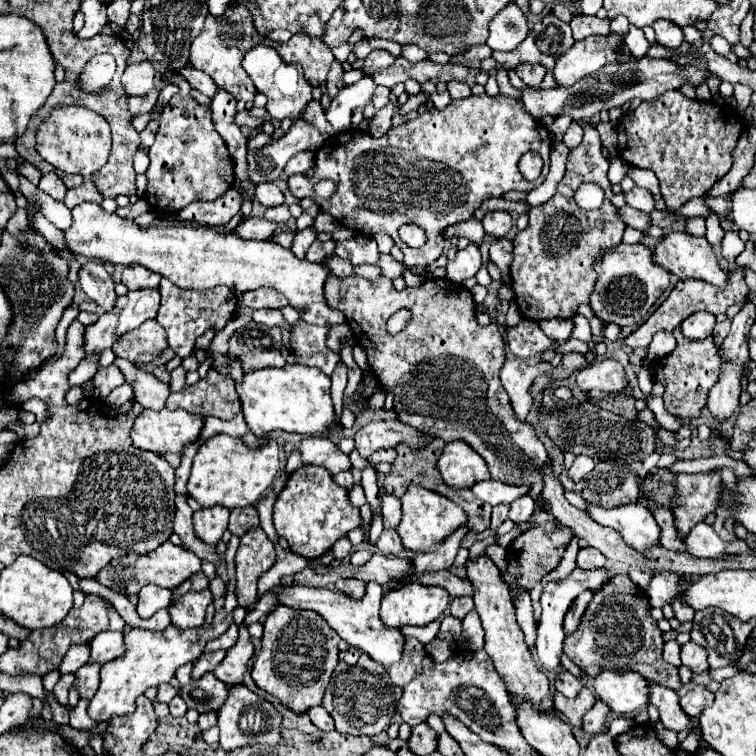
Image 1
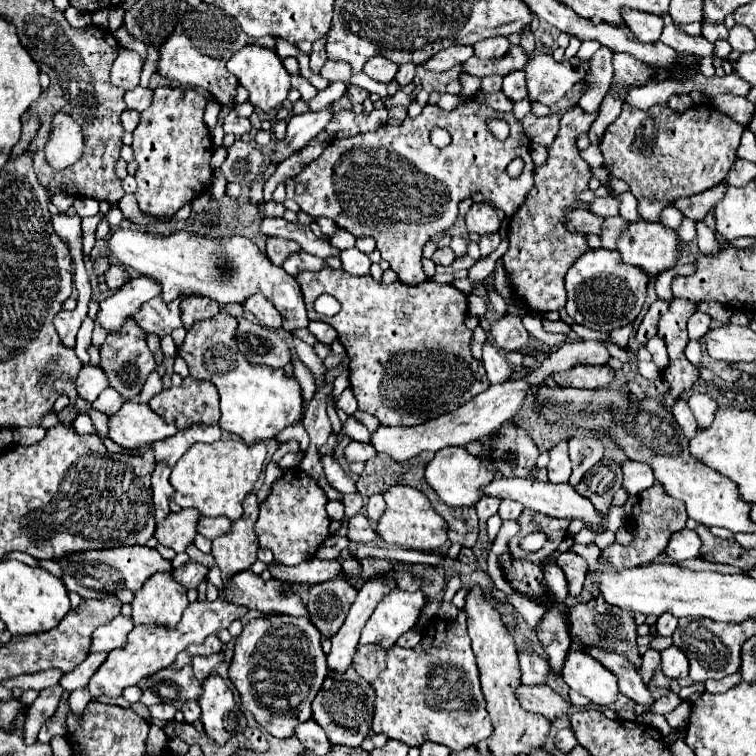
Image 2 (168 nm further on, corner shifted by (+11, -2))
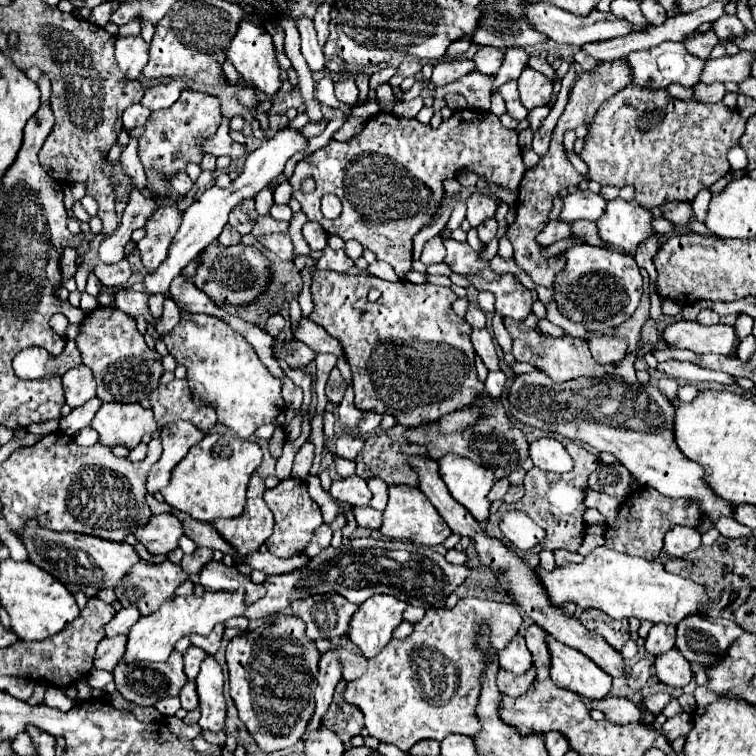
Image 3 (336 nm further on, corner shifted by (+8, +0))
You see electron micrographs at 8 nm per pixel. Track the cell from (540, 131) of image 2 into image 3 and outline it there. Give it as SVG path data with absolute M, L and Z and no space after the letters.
M562 88L562 90L560 90L560 94L558 94L558 100L556 100L554 108L550 110L548 118L542 122L542 128L540 128L540 130L534 134L532 150L534 150L538 156L542 156L542 154L548 150L548 144L550 144L552 130L554 130L554 126L556 126L556 120L560 118L560 114L562 114L562 110L564 110L564 106L566 106L568 92L570 92L570 90L566 90L566 88Z

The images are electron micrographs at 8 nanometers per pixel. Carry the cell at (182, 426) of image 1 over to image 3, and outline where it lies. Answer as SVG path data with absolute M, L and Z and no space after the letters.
M102 404L92 420L92 428L98 432L98 442L108 448L136 448L142 436L152 434L158 424L152 410L144 410L140 404Z

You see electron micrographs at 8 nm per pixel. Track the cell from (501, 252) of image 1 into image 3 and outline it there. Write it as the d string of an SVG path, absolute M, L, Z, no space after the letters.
M484 220L484 224L480 224L480 228L478 228L478 238L484 242L484 244L488 244L494 236L496 236L496 220Z

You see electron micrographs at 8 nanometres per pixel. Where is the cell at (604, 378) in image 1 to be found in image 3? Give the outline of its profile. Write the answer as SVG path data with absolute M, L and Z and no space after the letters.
M534 312L520 322L504 318L504 328L512 336L512 356L516 358L516 362L528 362L528 364L536 366L538 370L546 372L554 382L566 382L566 380L580 378L580 376L592 378L596 360L592 358L592 354L588 350L588 342L584 338L572 338L568 334L564 334L560 338L552 338L552 336L540 332L538 322L540 322L540 318Z

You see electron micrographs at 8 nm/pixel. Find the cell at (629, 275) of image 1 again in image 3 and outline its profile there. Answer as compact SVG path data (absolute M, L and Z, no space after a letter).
M576 244L564 252L564 268L556 274L554 296L562 316L582 322L596 334L612 334L636 310L642 294L642 276L632 256L590 244Z

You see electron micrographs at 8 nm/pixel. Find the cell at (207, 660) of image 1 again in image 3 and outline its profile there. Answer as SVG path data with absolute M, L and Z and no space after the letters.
M216 624L214 630L208 634L208 636L200 636L200 634L194 634L190 638L190 642L198 648L202 648L206 654L216 654L216 650L220 648L220 640L222 640L222 634L224 634L224 624Z

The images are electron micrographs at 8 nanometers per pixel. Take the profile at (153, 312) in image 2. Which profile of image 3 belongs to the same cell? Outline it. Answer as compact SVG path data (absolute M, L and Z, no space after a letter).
M118 290L116 292L116 302L114 306L120 308L122 312L126 312L128 316L144 316L148 322L154 324L150 312L148 312L148 296L142 292L134 292L134 290Z

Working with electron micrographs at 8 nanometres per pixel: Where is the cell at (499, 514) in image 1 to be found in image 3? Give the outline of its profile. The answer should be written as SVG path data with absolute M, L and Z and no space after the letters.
M502 478L502 480L496 480L496 484L492 486L492 490L490 490L490 494L488 494L488 500L502 500L504 498L504 494L506 494L506 490L508 490L508 486L510 486L510 482L508 482L508 478Z

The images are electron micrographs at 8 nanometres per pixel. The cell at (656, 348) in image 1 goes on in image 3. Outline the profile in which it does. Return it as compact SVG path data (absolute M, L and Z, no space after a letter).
M668 360L668 362L658 364L658 372L666 374L666 376L672 376L672 378L678 378L678 380L686 380L686 382L718 382L718 384L724 384L724 386L734 384L734 378L730 374L712 372L712 370L696 366L692 362Z

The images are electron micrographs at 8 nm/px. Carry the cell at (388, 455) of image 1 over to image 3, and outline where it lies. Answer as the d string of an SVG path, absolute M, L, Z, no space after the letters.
M340 434L336 440L336 456L354 460L356 454L364 448L364 438L360 434Z

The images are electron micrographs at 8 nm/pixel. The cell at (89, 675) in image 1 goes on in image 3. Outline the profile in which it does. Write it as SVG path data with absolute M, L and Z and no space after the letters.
M126 636L104 638L104 640L98 644L96 658L94 658L94 668L112 670L112 668L118 664L118 660L124 656L126 642L128 642L128 638L126 638Z

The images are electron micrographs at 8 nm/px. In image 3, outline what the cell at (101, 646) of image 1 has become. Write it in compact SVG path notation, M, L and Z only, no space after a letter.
M136 606L122 608L116 612L116 616L106 624L106 636L118 636L118 634L128 634L128 628L140 618L140 612Z

